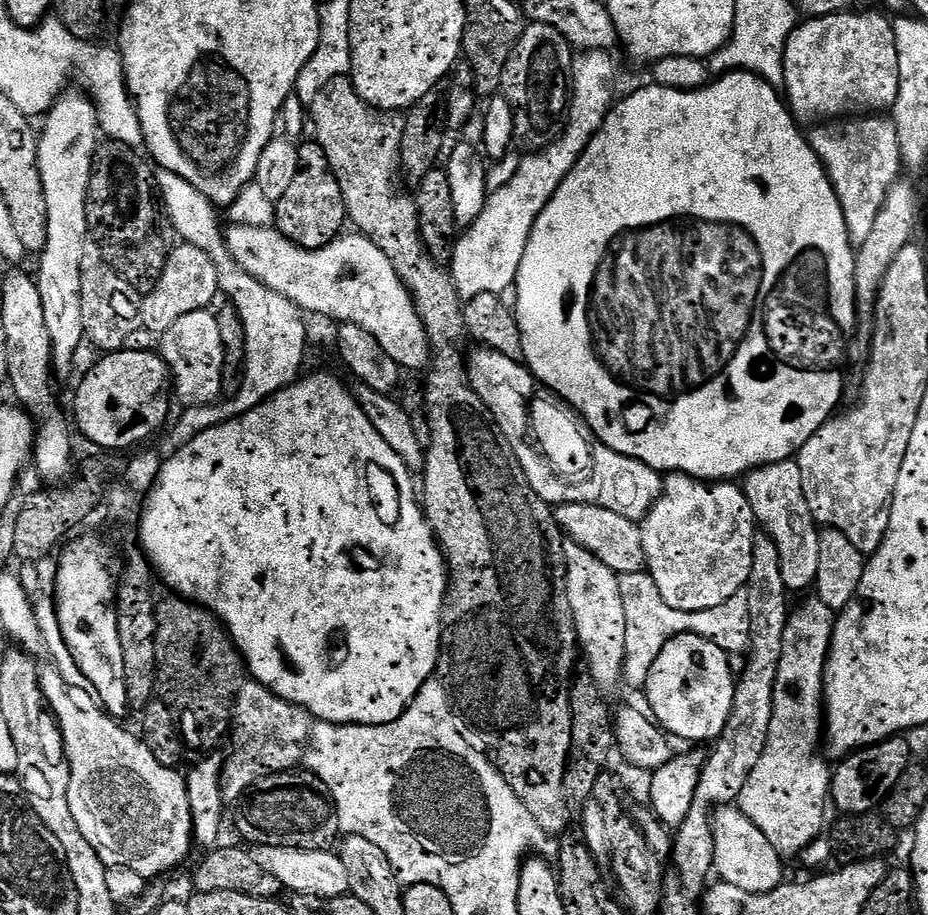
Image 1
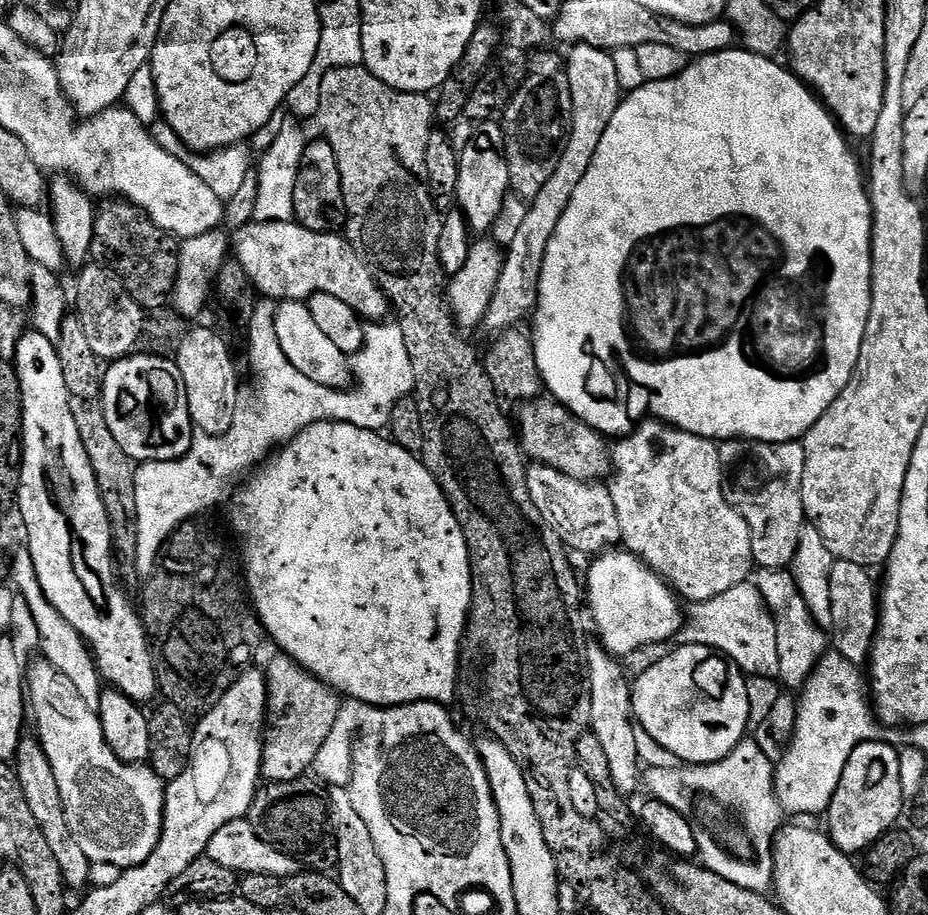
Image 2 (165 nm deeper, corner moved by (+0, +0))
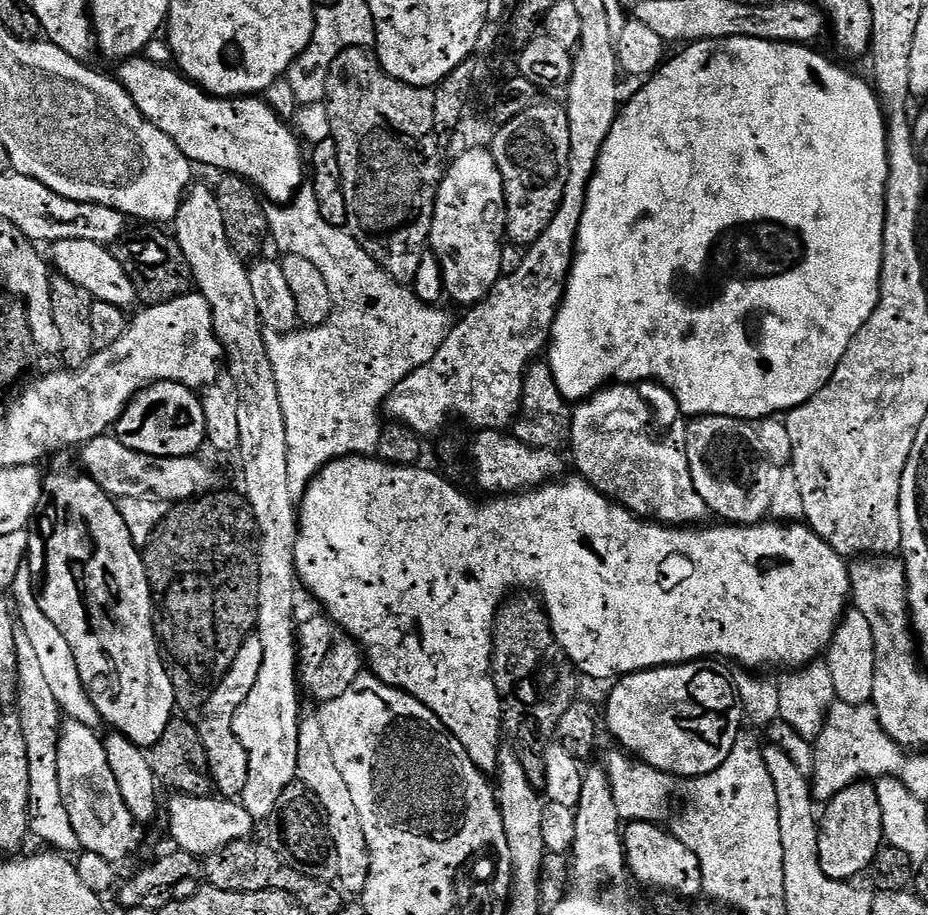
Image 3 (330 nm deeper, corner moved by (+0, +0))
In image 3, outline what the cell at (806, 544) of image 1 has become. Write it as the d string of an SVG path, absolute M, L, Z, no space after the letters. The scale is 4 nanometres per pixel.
M697 416L687 425L690 478L694 478L694 490L702 494L709 513L730 524L761 523L771 513L774 490L792 462L790 434L784 420Z

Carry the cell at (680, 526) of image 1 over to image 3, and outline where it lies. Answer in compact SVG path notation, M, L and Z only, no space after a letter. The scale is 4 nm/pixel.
M613 382L575 405L570 449L577 473L635 516L665 526L699 525L710 513L690 478L688 425L674 425L668 437L659 440L652 429L652 408L638 389Z

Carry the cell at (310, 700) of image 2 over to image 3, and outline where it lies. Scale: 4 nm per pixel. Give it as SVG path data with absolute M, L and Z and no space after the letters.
M327 615L312 616L296 629L296 655L298 680L317 702L333 700L338 694L346 694L350 682L362 675L362 649L343 628Z

